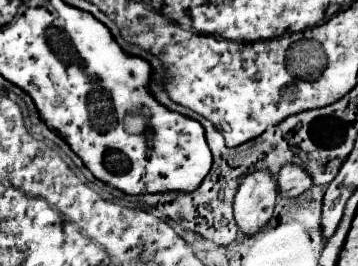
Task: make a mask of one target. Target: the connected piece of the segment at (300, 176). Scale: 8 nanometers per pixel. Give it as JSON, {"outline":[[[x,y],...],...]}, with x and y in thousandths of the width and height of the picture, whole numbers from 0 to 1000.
{"outline":[[[804,613],[782,635],[777,650],[777,703],[788,733],[838,733],[849,726],[849,711],[860,711],[872,695],[872,665],[860,665],[860,643],[849,643],[844,628],[827,628],[821,613]]]}

